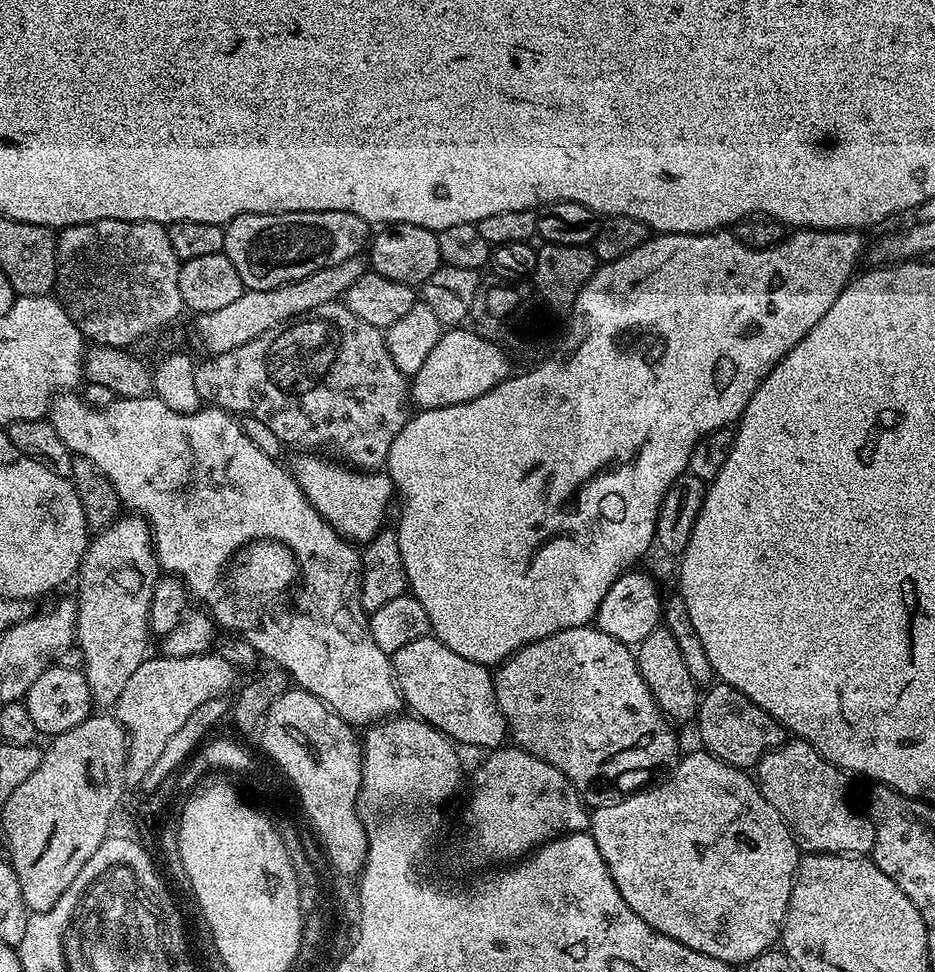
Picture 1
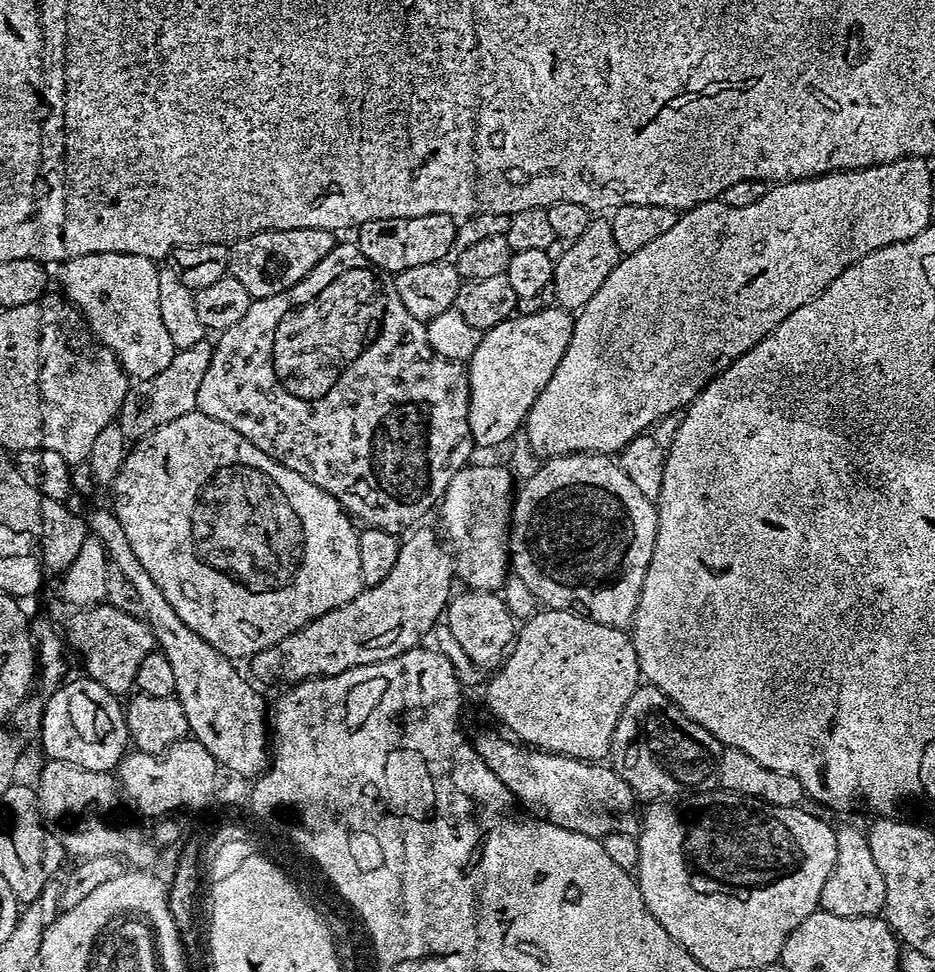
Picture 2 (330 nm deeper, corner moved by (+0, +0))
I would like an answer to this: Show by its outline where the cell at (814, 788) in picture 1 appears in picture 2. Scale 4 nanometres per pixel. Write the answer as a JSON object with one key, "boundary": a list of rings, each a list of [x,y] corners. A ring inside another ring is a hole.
{"boundary":[[[848,824],[845,828],[842,826],[836,828],[836,845],[838,846],[838,854],[836,855],[836,864],[832,868],[832,876],[826,878],[826,886],[822,886],[822,894],[820,895],[820,908],[830,914],[838,914],[842,918],[854,918],[855,916],[874,916],[884,911],[884,899],[886,898],[886,882],[882,882],[882,873],[879,872],[877,864],[874,862],[874,854],[870,854],[870,842],[867,835],[863,831],[860,832],[854,825]]]}

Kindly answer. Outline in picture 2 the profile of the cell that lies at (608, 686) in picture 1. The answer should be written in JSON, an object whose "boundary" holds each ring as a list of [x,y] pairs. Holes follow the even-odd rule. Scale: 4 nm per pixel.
{"boundary":[[[479,590],[460,591],[457,591],[448,602],[446,609],[447,635],[454,637],[458,641],[458,646],[462,646],[462,650],[466,650],[470,662],[474,662],[476,668],[495,670],[503,664],[506,653],[515,641],[518,631],[517,621],[508,611],[508,605],[505,604],[503,595]]]}

